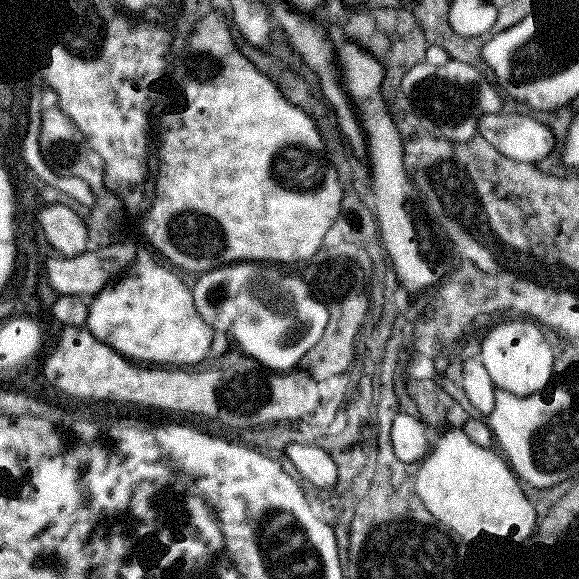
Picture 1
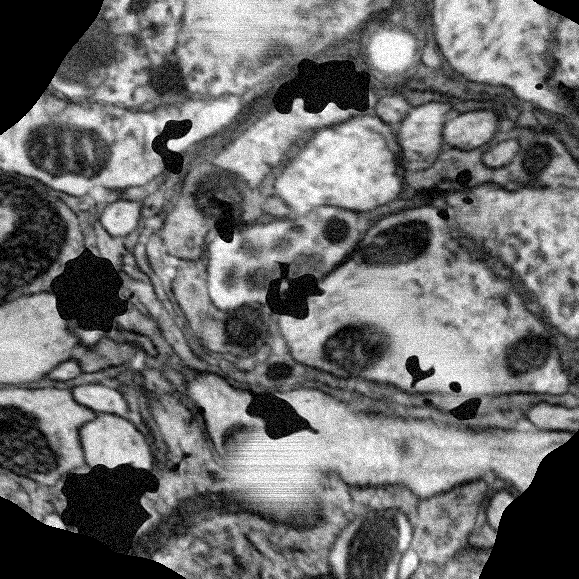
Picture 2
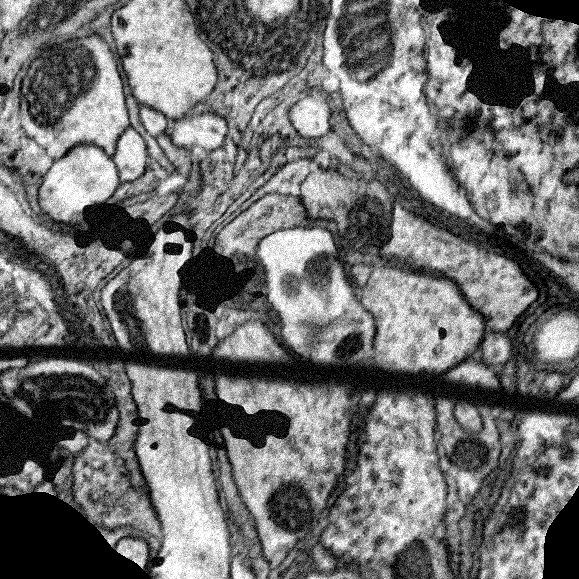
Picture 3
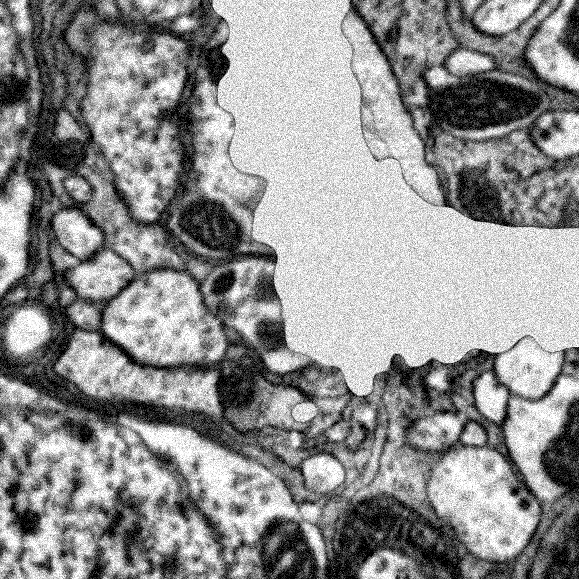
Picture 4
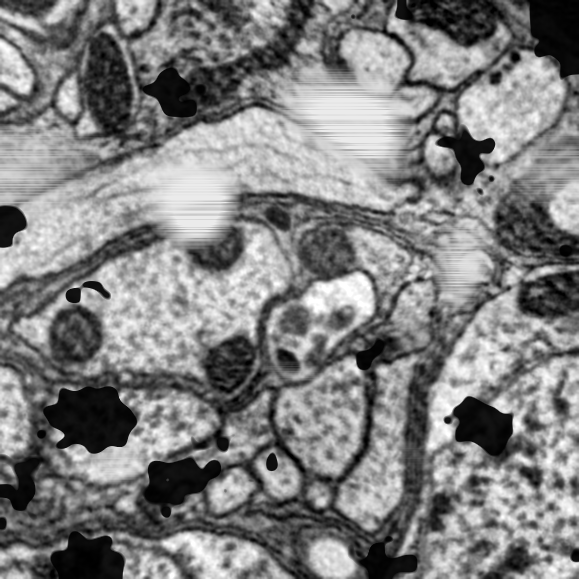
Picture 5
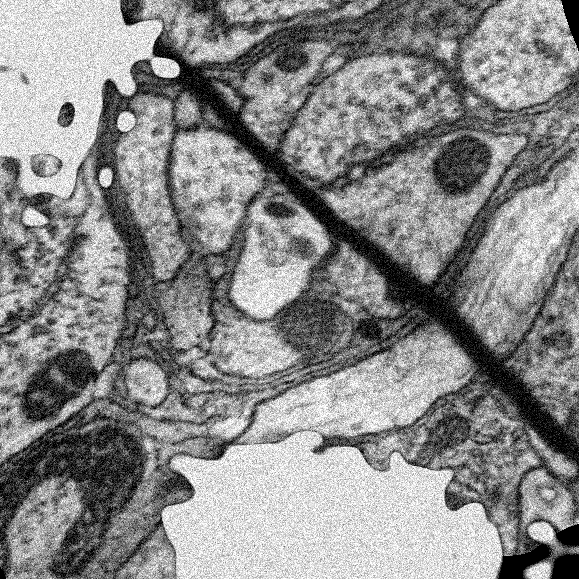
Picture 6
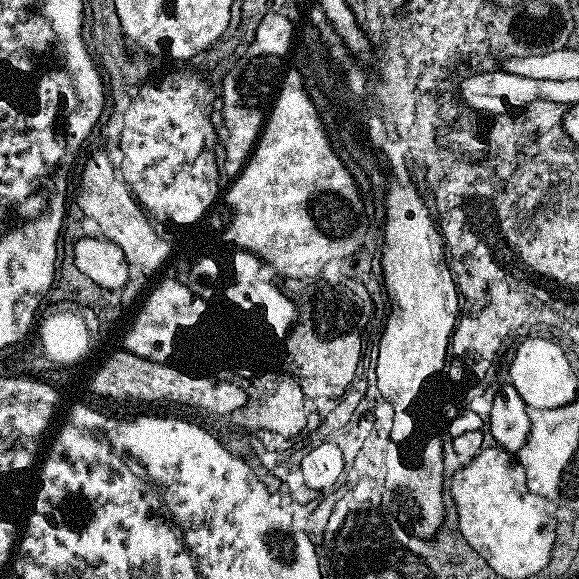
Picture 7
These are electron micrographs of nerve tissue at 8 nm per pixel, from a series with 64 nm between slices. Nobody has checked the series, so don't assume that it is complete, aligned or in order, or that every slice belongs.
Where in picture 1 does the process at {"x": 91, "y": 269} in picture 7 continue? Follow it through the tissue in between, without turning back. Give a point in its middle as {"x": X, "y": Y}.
{"x": 65, "y": 231}

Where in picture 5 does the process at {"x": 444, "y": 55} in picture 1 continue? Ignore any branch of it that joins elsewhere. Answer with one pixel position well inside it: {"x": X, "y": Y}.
{"x": 68, "y": 99}

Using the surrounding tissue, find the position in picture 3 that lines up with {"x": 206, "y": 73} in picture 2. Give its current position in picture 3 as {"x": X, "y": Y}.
{"x": 473, "y": 164}

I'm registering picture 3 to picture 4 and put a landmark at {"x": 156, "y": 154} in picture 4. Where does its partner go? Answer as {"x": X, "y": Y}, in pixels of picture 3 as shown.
{"x": 383, "y": 423}

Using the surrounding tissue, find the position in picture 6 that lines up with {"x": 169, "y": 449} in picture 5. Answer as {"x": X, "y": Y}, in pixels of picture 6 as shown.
{"x": 309, "y": 109}

